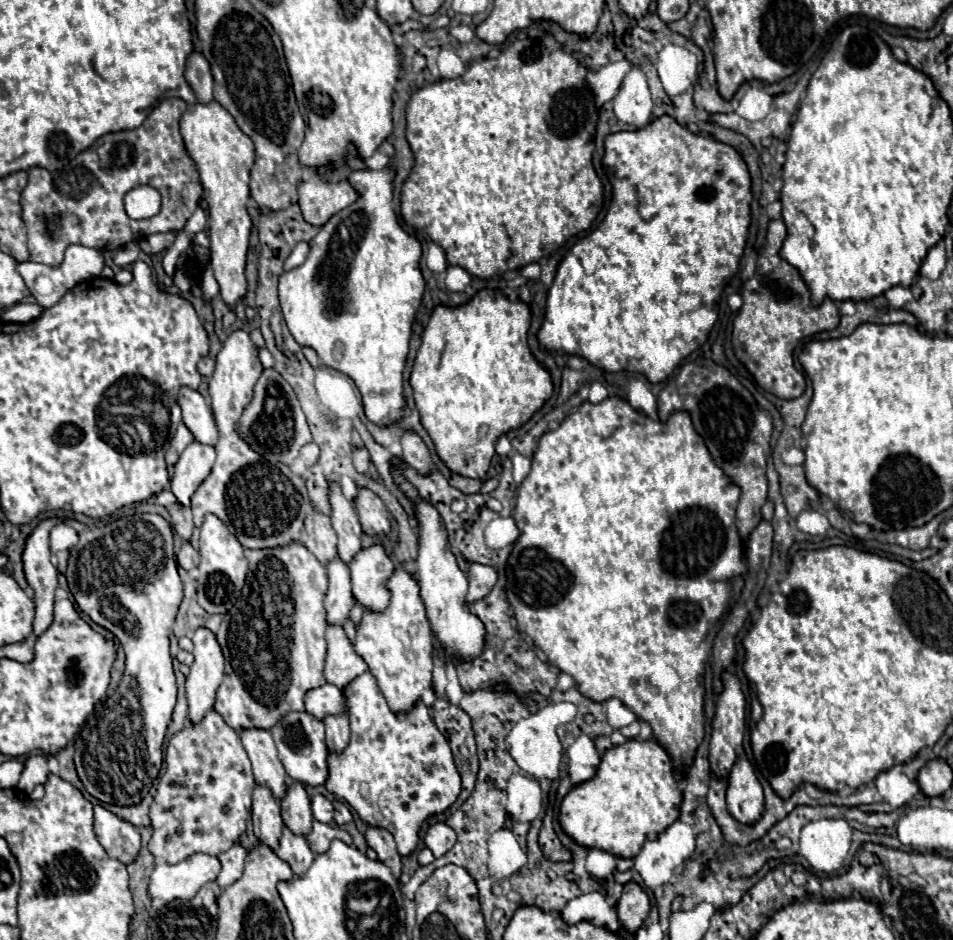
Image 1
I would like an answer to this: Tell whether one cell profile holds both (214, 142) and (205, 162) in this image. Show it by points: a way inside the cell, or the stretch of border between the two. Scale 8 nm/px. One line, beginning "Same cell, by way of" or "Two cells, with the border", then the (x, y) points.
Same cell, by way of (208, 152)

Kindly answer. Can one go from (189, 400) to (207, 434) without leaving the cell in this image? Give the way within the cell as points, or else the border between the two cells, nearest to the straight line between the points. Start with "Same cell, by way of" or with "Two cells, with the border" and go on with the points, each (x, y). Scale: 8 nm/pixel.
Same cell, by way of (204, 414)

